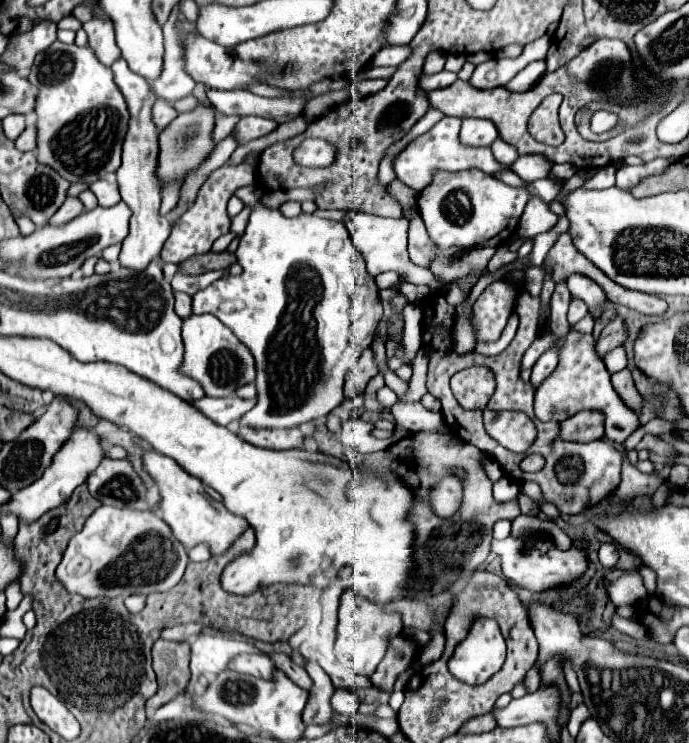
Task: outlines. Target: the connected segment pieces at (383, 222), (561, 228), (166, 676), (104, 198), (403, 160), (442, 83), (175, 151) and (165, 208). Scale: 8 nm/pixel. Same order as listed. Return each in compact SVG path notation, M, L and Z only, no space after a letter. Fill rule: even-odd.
M348 212L344 218L344 224L350 232L352 242L356 244L356 250L364 256L366 260L366 270L372 278L376 278L382 272L396 270L398 274L404 274L408 282L412 284L426 284L432 292L436 292L440 286L434 280L434 274L428 272L428 268L420 268L410 262L408 252L406 252L406 236L408 236L408 220L406 218L384 218L384 216L374 216L374 214L364 214L364 212Z
M560 218L560 222L550 230L550 232L544 232L544 234L538 234L534 238L534 250L532 250L532 266L542 266L544 264L544 256L548 252L548 248L552 248L552 240L556 240L556 236L560 232L566 232L568 230L568 222L564 218Z
M158 638L152 646L154 670L158 676L158 692L146 702L148 710L156 710L184 692L190 680L190 646L186 642L168 642Z
M98 180L92 183L89 189L95 194L99 206L114 206L121 200L117 183L108 184L107 181ZM96 186L98 186L98 190L96 190Z
M444 116L430 132L422 134L420 138L412 140L394 160L394 174L396 180L406 184L408 188L422 192L430 182L436 170L448 170L448 172L458 172L458 170L470 170L478 168L486 174L496 174L498 170L504 170L504 164L496 164L492 152L488 146L466 146L460 144L460 126L462 118L454 116Z
M442 70L442 72L432 74L432 76L424 76L424 90L430 92L430 90L434 90L434 88L446 88L446 86L454 84L456 78L458 78L458 76L452 74L452 72L448 72L448 70Z
M196 82L196 88L192 90L192 96L198 100L198 108L194 108L192 112L178 114L166 128L160 130L160 136L158 136L160 154L158 154L158 168L156 168L156 176L158 176L160 186L166 186L174 180L186 180L186 176L192 170L196 170L214 150L212 130L214 130L216 112L210 108L210 102L206 98L208 90L210 88L206 84Z
M172 184L170 188L166 186L162 192L162 206L160 206L160 214L168 214L178 202L178 188Z

